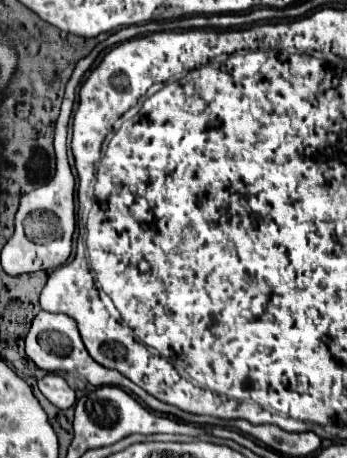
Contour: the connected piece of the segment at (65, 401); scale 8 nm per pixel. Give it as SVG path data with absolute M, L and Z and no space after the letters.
M49 373L43 379L37 381L41 393L59 409L69 409L75 403L75 391L69 387L69 383L57 375L57 373Z

